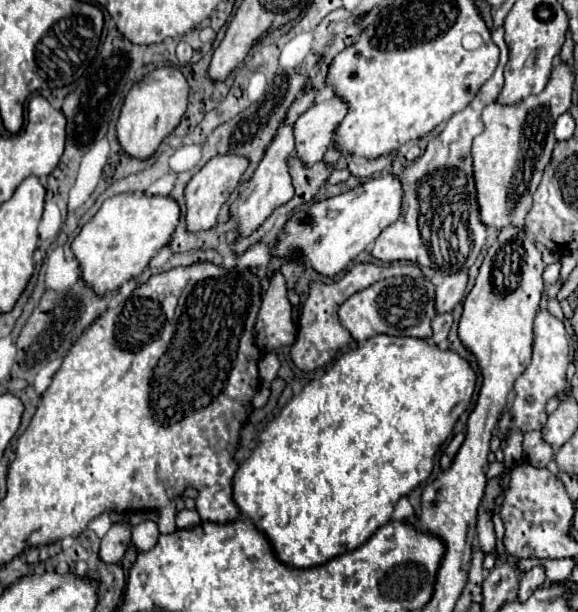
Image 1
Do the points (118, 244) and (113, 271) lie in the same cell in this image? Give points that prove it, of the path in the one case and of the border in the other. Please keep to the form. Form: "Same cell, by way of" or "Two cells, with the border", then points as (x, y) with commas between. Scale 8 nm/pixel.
Same cell, by way of (110, 255)

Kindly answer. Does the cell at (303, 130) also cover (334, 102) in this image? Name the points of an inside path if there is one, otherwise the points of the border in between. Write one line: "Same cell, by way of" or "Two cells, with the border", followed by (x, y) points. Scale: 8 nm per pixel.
Same cell, by way of (320, 119)

